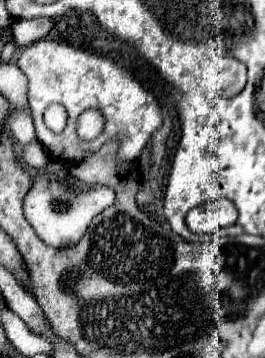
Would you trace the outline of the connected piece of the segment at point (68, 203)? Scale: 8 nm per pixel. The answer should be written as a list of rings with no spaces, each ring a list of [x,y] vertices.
[[[40,175],[40,177],[34,179],[28,195],[24,197],[24,217],[26,217],[28,223],[34,227],[34,231],[42,237],[44,243],[48,243],[48,245],[52,245],[52,247],[72,247],[72,245],[76,245],[76,243],[80,241],[80,237],[82,237],[84,231],[88,229],[90,221],[92,221],[98,213],[102,213],[106,207],[112,205],[112,203],[110,203],[110,201],[112,201],[112,199],[110,199],[112,193],[114,193],[114,191],[112,191],[110,187],[94,187],[94,189],[88,189],[88,191],[72,191],[72,189],[66,187],[66,185],[54,187],[52,181],[50,181],[46,175]]]

